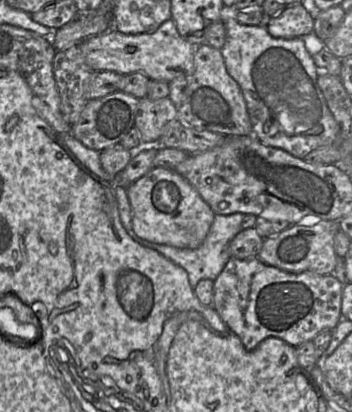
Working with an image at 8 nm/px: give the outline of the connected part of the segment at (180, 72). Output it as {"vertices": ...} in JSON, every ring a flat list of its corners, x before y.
{"vertices":[[173,19,162,23,154,33,129,35,111,29,85,39,80,45,86,63,93,71,111,71,121,75,140,72,151,80,167,83,193,73,197,48,179,34]]}

